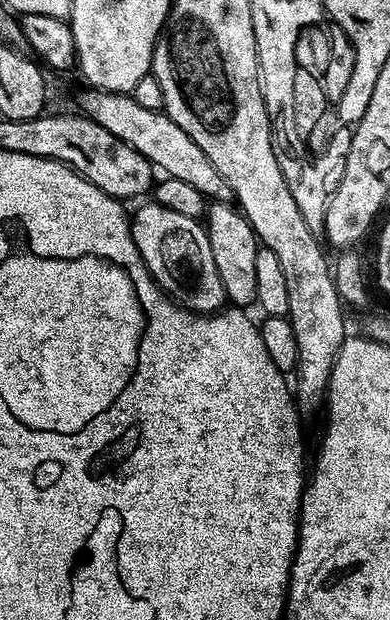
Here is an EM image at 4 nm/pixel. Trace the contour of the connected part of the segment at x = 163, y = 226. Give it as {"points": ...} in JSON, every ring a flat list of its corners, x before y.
{"points":[[157,201,148,202,132,211,131,229,135,248,139,248,139,256,143,256,157,287,184,310,195,314,212,314,222,309,227,299,219,268,215,268,215,256,211,256,206,227,198,219,180,215]]}

